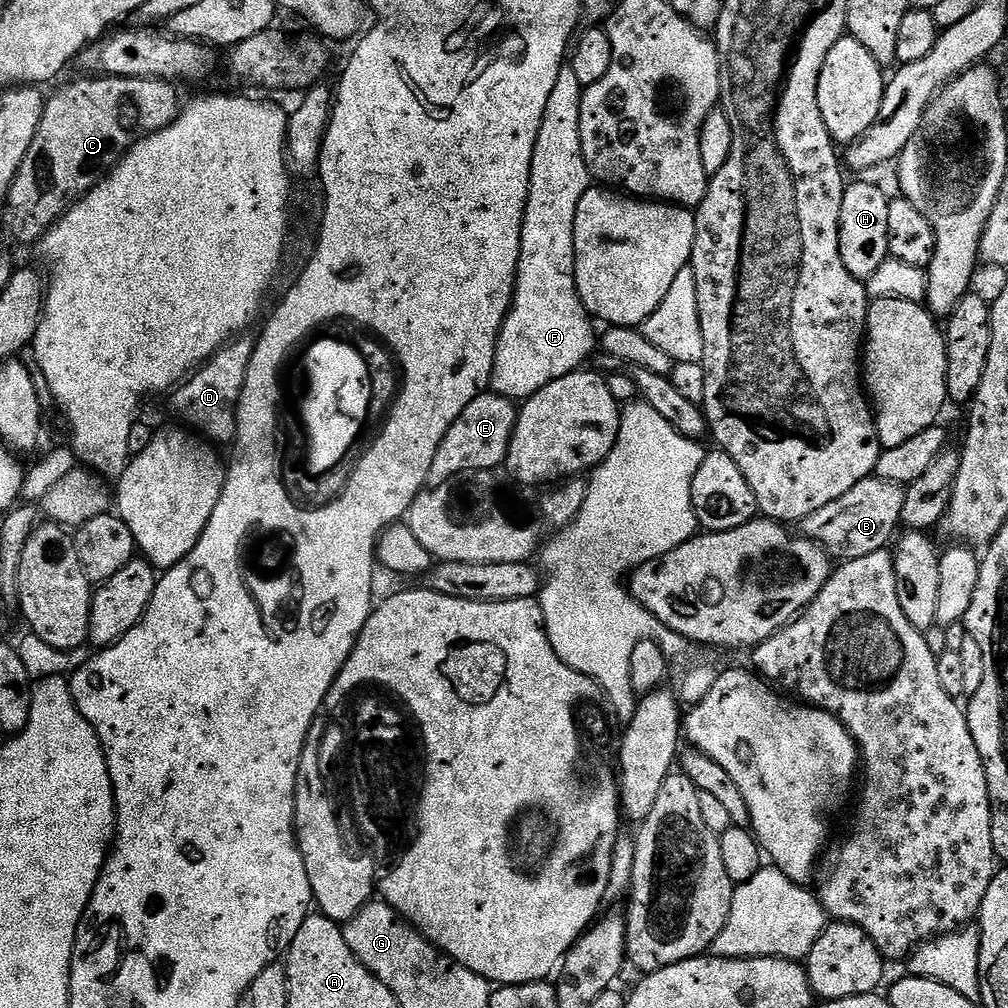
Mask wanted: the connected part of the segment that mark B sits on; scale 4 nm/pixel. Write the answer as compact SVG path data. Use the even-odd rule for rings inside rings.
M879 478L863 480L854 490L846 490L842 498L834 498L822 510L814 510L814 514L799 521L799 531L807 540L821 544L837 561L866 558L866 554L885 551L893 543L896 528L901 527L904 494L905 489L894 482Z

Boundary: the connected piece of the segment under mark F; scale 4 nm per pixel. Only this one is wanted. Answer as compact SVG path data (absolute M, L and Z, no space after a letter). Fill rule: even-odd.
M565 66L558 74L558 82L554 82L554 91L546 102L542 130L538 130L538 142L534 146L530 190L522 222L516 289L512 295L512 308L506 314L498 334L490 385L491 391L513 402L528 400L534 394L538 394L538 390L550 386L550 382L566 378L566 374L571 372L581 371L585 367L584 359L588 355L591 357L598 348L598 332L592 329L593 317L586 310L578 294L574 250L574 218L578 214L578 202L582 202L582 194L586 194L586 190L593 183L586 166L586 158L582 158L580 119L584 90L578 78L574 78L572 67Z

